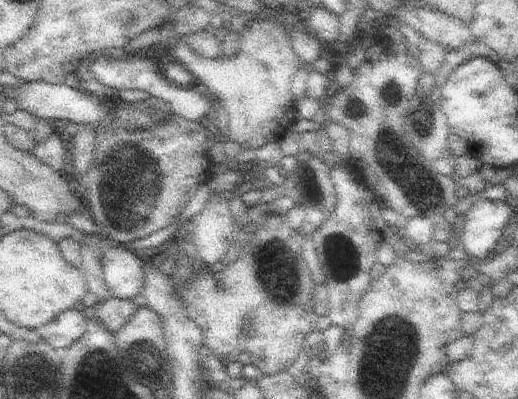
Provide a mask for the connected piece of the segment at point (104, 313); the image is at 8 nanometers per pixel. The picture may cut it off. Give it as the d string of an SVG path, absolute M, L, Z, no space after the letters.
M108 298L104 300L92 314L96 314L98 322L102 322L102 328L112 332L112 336L132 318L132 314L138 310L136 304L130 300L118 300L118 298Z

